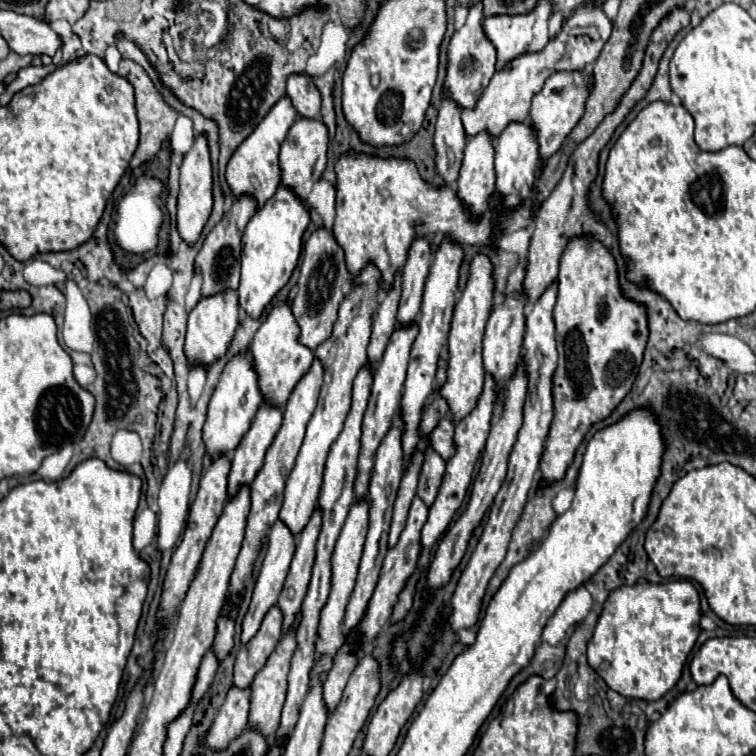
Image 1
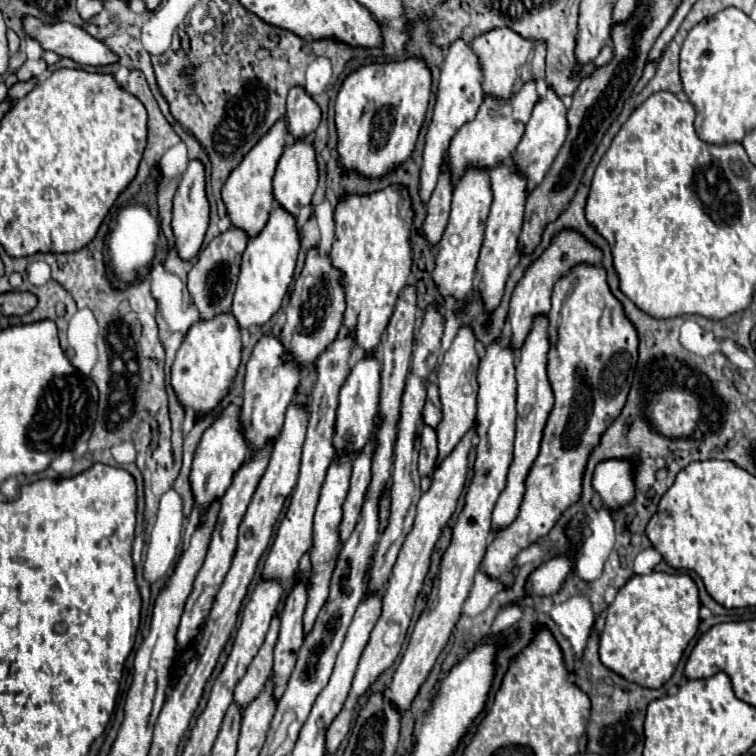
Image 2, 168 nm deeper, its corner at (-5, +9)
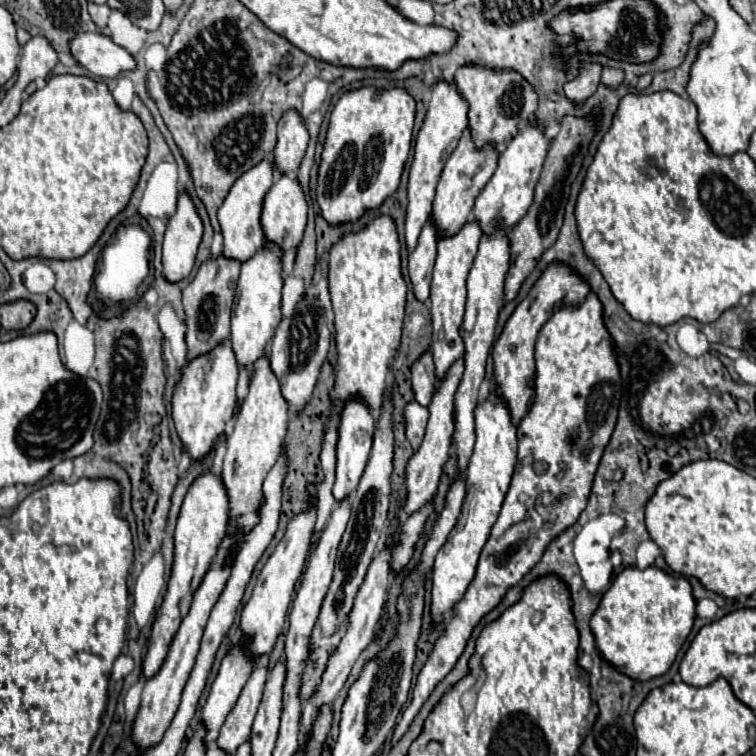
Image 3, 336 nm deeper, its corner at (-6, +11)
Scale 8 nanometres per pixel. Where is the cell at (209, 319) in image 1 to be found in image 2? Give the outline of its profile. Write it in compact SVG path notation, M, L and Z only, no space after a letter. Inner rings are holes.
M225 313L225 315L217 315L217 319L209 321L209 323L201 323L197 321L189 333L185 335L183 339L183 345L179 347L177 351L177 357L173 361L173 367L171 367L171 385L173 385L173 391L177 395L177 401L181 403L181 407L187 411L191 409L195 413L195 419L205 419L207 415L211 415L211 411L223 401L223 397L229 393L231 385L233 385L233 379L237 375L237 369L241 365L241 333L239 333L239 327L237 327L237 321L233 319L231 313Z

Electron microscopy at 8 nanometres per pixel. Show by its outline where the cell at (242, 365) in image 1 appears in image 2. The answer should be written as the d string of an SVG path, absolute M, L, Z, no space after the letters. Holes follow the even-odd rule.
M229 405L219 415L219 419L215 419L215 423L203 433L201 443L197 447L197 453L193 457L189 483L191 483L191 493L193 493L193 499L195 499L195 505L199 507L201 513L205 513L211 503L219 501L225 495L225 491L229 489L229 485L233 481L233 475L245 463L245 459L247 459L247 443L241 435L239 409Z

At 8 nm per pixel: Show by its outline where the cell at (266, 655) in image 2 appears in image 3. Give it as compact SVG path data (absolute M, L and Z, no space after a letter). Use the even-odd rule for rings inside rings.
M262 655L262 657L258 657L250 679L246 681L234 709L230 711L230 715L226 717L226 721L224 721L222 729L220 729L220 737L218 737L216 743L228 755L232 755L236 751L236 747L250 737L252 721L254 721L256 709L258 709L258 705L262 701L266 673L268 673L268 655Z

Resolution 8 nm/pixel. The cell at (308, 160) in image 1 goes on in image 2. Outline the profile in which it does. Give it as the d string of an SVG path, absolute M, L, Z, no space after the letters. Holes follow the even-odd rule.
M291 141L281 155L273 177L275 203L297 217L299 209L311 203L317 179L319 173L313 145Z

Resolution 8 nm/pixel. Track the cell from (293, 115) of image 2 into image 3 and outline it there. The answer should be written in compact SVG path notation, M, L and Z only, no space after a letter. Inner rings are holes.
M296 109L286 111L278 123L278 143L274 147L274 165L280 173L298 169L308 139L308 127L302 115Z

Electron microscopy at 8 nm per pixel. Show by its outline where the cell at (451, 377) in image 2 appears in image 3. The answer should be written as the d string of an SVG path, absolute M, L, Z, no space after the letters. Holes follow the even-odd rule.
M460 357L458 361L454 361L454 365L446 371L446 377L440 381L438 391L434 393L434 399L428 407L430 411L430 419L428 419L428 429L426 429L426 437L420 445L420 449L410 457L408 467L406 467L406 491L408 491L408 499L404 503L404 513L414 513L418 511L430 497L434 497L440 477L442 477L442 469L450 457L450 433L454 433L454 393L458 389L458 381L462 381L462 369L464 369L464 357Z

